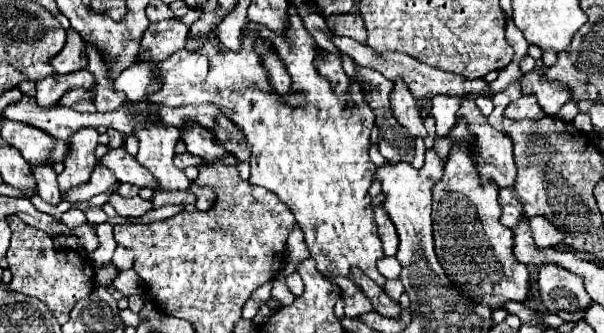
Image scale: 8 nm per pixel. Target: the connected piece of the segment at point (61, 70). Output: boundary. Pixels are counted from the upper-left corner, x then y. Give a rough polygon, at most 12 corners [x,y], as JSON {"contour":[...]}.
{"contour":[[67,30],[63,50],[51,60],[57,74],[87,68],[85,44]]}

